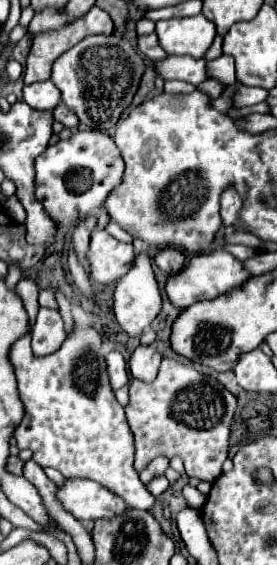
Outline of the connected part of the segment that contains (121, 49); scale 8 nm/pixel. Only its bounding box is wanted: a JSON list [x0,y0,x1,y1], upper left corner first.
[51,34,145,132]

